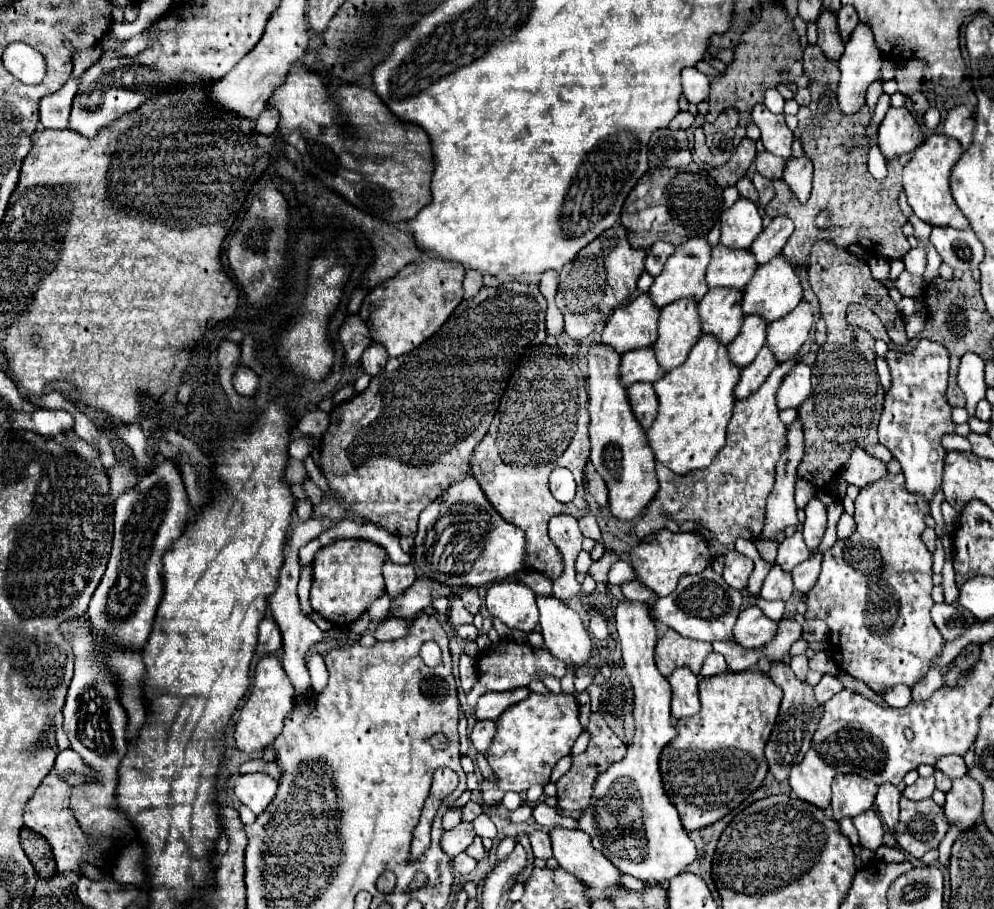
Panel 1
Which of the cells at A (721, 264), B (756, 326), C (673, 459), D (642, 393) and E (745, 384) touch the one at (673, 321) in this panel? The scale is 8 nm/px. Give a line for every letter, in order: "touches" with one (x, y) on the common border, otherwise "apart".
A: apart
B: apart
C: touches (687, 354)
D: apart
E: apart

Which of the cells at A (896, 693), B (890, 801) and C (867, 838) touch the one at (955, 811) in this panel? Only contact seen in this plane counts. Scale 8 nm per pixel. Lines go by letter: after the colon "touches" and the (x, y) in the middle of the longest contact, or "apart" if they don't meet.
A: apart
B: apart
C: apart

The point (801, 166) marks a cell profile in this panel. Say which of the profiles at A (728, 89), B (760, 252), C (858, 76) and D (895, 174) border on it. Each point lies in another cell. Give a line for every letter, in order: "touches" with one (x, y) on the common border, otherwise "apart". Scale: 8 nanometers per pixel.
A: apart
B: apart
C: apart
D: touches (811, 184)

